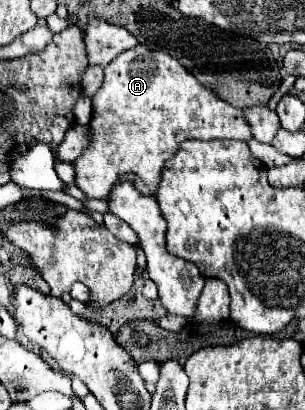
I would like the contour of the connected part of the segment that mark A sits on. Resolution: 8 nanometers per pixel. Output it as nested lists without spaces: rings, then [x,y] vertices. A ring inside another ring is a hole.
[[[138,44],[108,64],[104,74],[104,84],[92,98],[90,146],[74,162],[76,186],[88,198],[106,198],[124,172],[140,176],[156,196],[166,160],[186,140],[252,140],[242,110],[198,84],[196,76],[166,52]]]

